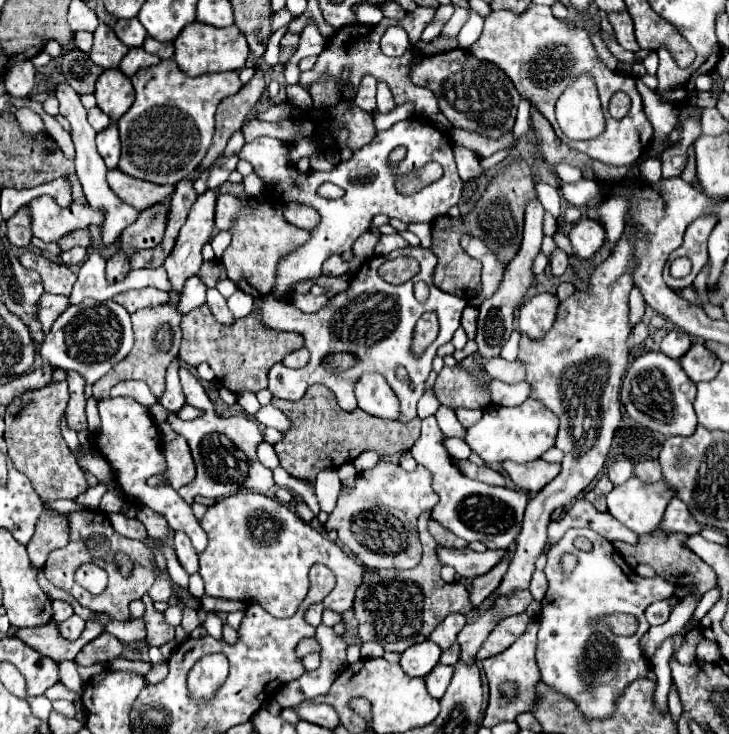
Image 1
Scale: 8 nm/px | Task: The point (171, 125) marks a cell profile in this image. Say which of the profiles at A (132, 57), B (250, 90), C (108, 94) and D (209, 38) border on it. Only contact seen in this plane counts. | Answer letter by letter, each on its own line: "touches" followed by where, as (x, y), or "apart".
A: touches (145, 67)
B: touches (215, 124)
C: touches (133, 99)
D: touches (200, 74)

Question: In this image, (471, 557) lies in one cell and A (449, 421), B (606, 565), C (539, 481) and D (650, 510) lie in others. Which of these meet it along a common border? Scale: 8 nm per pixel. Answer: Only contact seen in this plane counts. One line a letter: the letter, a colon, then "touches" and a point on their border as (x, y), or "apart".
A: apart
B: apart
C: apart
D: apart

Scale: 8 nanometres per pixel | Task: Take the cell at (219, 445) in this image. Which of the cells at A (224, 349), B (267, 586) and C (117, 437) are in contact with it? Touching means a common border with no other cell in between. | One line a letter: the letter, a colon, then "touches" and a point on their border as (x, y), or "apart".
A: touches (188, 366)
B: touches (242, 490)
C: touches (182, 498)

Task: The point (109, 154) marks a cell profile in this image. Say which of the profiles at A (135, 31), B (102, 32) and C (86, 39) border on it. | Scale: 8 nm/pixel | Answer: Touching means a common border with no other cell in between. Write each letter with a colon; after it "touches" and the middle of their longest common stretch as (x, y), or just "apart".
A: apart
B: apart
C: apart

